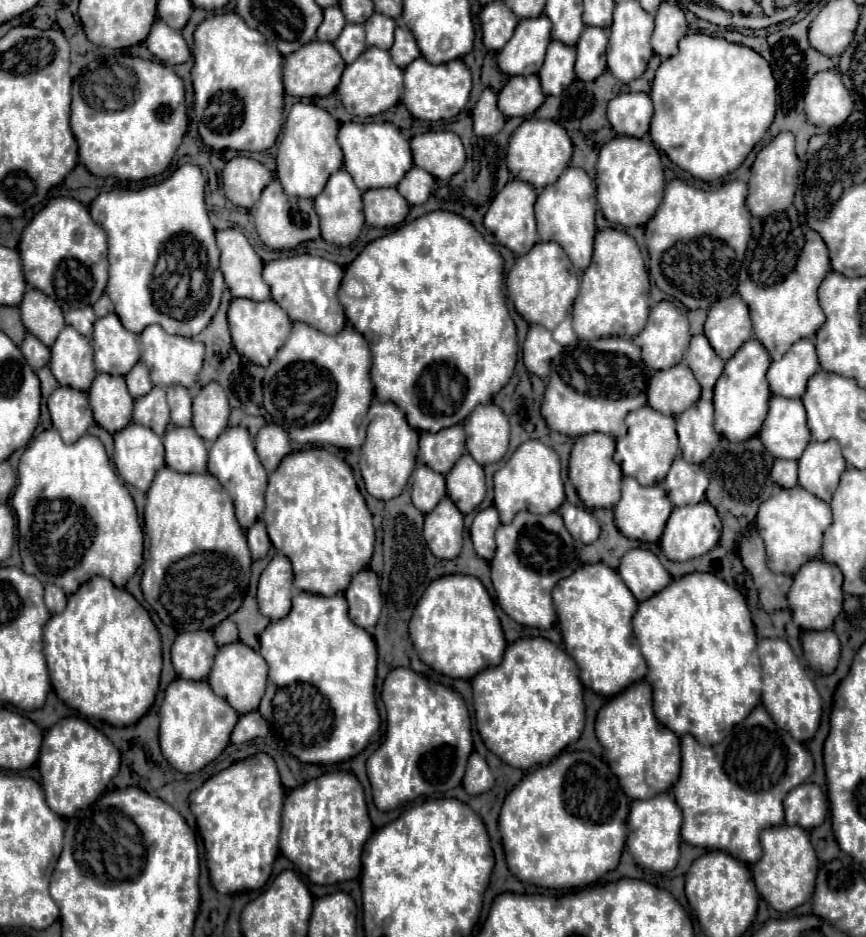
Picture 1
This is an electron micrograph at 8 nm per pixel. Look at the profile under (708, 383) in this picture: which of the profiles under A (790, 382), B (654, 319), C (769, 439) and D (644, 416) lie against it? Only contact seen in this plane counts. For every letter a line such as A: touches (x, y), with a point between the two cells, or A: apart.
A: apart
B: touches (687, 348)
C: apart
D: apart

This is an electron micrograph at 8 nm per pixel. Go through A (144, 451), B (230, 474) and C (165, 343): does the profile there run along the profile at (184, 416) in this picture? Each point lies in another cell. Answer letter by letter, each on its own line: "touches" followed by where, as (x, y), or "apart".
A: apart
B: apart
C: touches (180, 385)

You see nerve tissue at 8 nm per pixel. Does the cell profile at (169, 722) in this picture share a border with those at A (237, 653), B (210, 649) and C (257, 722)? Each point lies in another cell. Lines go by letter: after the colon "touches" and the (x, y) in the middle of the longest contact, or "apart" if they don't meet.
A: touches (221, 698)
B: touches (190, 679)
C: touches (233, 728)

